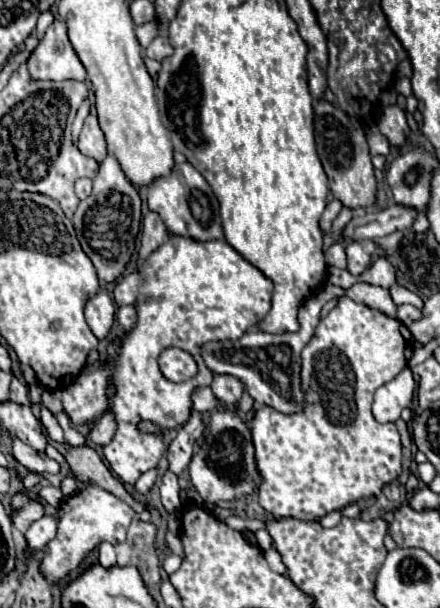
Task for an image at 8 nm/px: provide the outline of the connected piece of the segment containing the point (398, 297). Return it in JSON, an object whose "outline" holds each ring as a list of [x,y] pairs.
{"outline":[[[395,284],[395,286],[391,286],[389,290],[391,290],[391,296],[393,296],[393,302],[395,302],[395,304],[413,304],[413,306],[417,306],[419,310],[423,308],[423,300],[421,300],[417,294],[409,292],[407,288]]]}

